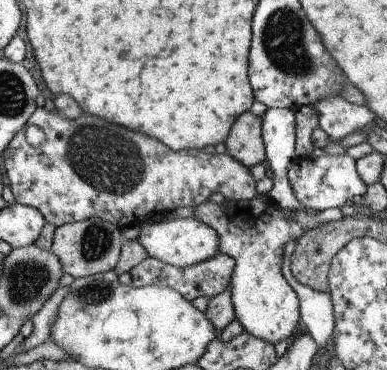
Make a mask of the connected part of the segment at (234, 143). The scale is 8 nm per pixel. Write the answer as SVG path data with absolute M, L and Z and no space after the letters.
M248 111L240 114L232 124L224 146L228 156L246 168L256 164L265 165L265 151L261 140L261 118Z

